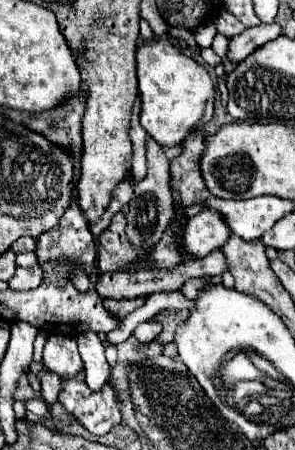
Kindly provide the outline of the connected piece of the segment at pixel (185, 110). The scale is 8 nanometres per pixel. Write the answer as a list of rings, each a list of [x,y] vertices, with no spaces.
[[[168,38],[148,40],[138,44],[136,52],[138,64],[138,88],[142,94],[142,114],[140,122],[144,130],[160,146],[182,144],[200,124],[204,116],[212,116],[214,110],[214,82],[206,68],[194,58],[184,56]]]

